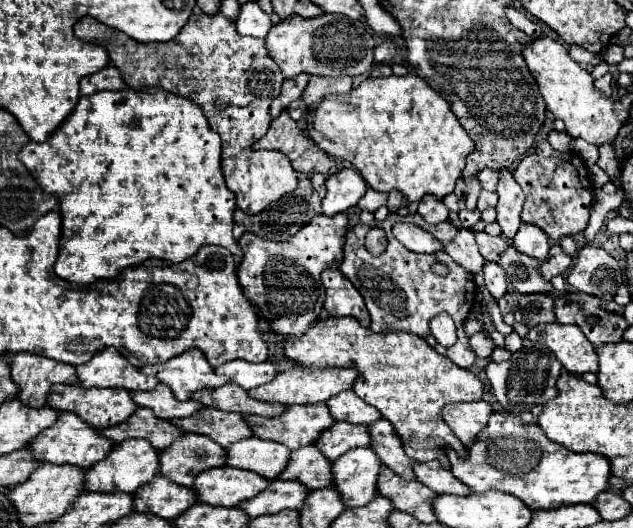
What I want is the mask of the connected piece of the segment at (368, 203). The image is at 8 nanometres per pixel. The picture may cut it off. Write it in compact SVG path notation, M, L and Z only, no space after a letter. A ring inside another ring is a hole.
M372 188L366 190L366 194L360 198L358 206L362 210L368 210L368 212L376 212L380 206L384 206L388 200L388 194L382 194L382 192L374 192Z

